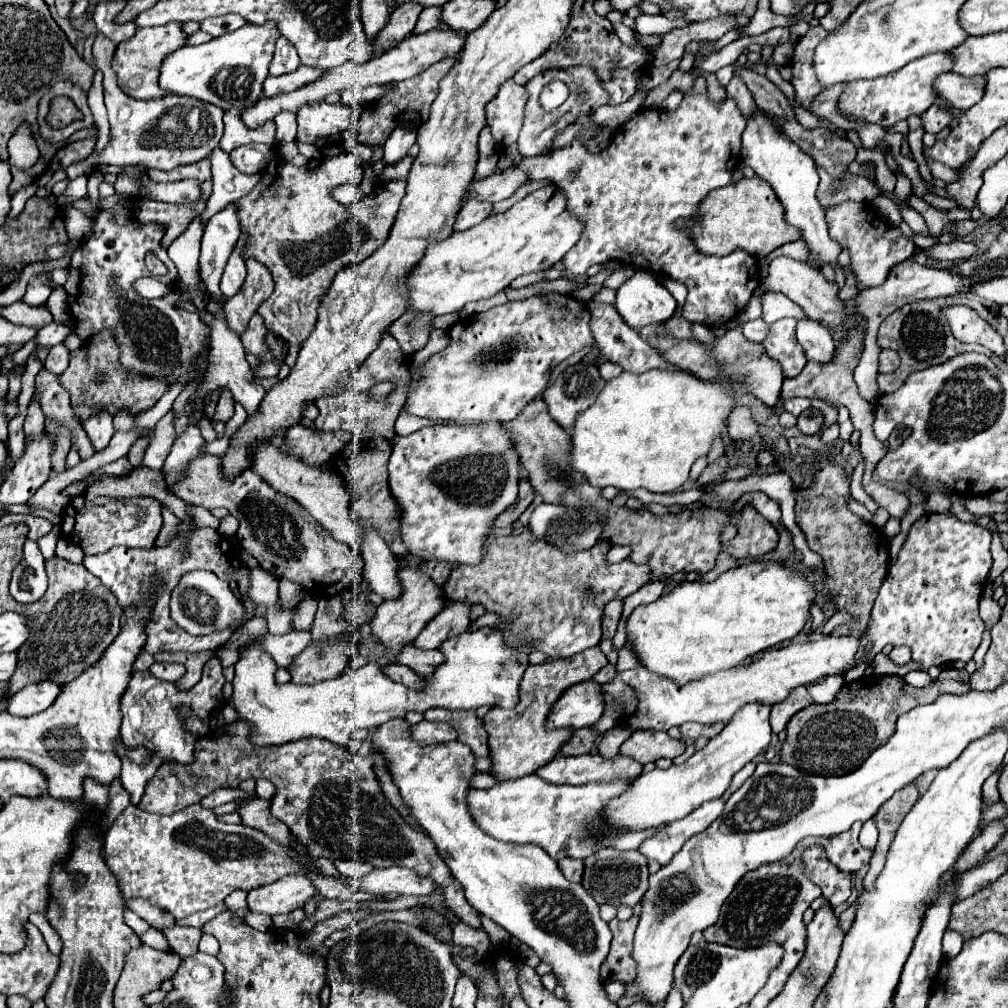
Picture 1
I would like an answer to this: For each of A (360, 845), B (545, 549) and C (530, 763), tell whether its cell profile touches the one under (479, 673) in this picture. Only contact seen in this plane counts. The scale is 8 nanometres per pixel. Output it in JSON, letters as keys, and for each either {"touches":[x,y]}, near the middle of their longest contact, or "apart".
{"A":{"touches":[281,743]},"B":{"touches":[510,644]},"C":{"touches":[518,693]}}

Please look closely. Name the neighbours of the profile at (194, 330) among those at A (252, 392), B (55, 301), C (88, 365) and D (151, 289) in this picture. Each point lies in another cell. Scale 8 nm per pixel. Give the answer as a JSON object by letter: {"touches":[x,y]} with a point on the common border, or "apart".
{"A":{"touches":[210,345]},"B":{"touches":[67,304]},"C":{"touches":[119,361]},"D":{"touches":[150,297]}}

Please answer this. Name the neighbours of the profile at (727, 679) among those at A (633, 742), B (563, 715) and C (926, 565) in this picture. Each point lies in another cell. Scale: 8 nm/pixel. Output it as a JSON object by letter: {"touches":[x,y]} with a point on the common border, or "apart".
{"A":{"touches":[650,729]},"B":{"touches":[603,695]},"C":{"touches":[858,650]}}

